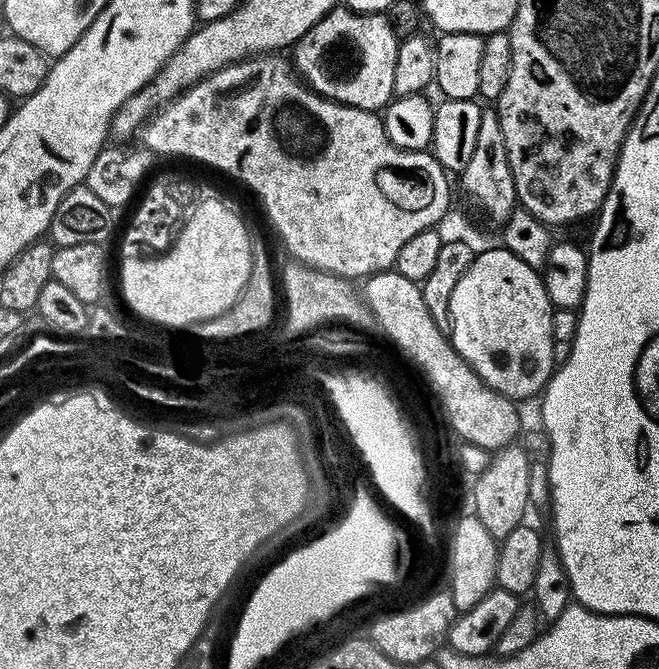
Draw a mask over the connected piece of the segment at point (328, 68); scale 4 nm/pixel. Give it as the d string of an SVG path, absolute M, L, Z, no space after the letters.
M337 6L331 8L317 24L310 26L306 34L302 34L302 38L291 49L290 60L296 75L320 96L351 108L379 113L387 108L388 101L394 96L394 66L398 62L399 45L400 40L394 34L387 15L352 12L347 6Z

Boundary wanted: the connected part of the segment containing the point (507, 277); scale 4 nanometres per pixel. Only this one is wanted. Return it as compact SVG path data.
M506 247L488 248L477 255L476 261L462 274L454 298L450 298L452 331L450 339L456 353L468 363L495 392L500 392L513 402L527 396L543 393L552 378L552 303L546 294L543 275L531 268L521 258L516 258Z

